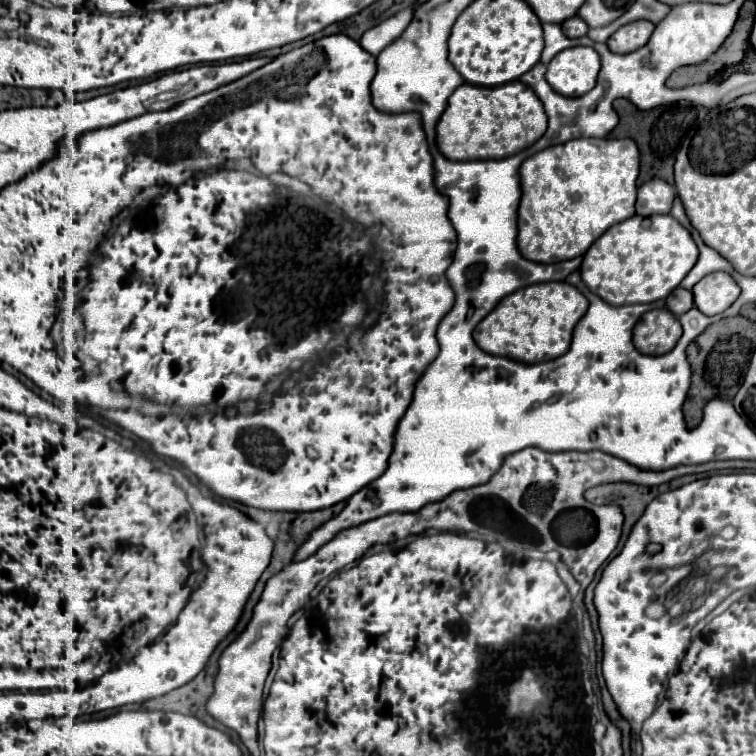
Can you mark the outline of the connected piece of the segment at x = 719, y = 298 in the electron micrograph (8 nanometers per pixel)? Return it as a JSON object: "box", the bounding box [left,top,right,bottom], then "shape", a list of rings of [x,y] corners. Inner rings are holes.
{"box":[692,273,740,315],"shape":[[[710,273],[702,281],[698,281],[692,289],[694,293],[694,305],[704,313],[704,315],[718,315],[726,311],[740,295],[740,287],[736,281],[724,273]]]}

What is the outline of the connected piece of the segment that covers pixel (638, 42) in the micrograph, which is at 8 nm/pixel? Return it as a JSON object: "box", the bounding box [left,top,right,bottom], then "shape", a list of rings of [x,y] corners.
{"box":[608,19,654,53],"shape":[[[646,19],[634,21],[630,25],[620,27],[608,39],[608,47],[612,53],[632,53],[632,51],[636,51],[648,43],[652,31],[654,31],[654,23],[650,23]]]}

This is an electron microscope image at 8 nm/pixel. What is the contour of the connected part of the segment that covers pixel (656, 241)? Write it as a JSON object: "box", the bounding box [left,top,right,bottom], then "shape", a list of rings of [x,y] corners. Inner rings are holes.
{"box":[580,215,698,305],"shape":[[[634,215],[614,227],[610,227],[600,239],[592,243],[592,247],[586,251],[580,273],[582,281],[594,291],[598,297],[602,297],[610,305],[634,305],[634,303],[652,303],[658,299],[666,299],[688,275],[688,271],[698,261],[698,247],[686,227],[682,227],[672,215],[652,215],[652,217],[640,217]]]}

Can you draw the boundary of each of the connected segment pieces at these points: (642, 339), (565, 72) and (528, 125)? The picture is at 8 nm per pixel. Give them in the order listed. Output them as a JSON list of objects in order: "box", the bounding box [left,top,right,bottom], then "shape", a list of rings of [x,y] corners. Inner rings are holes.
[{"box":[634,309,682,355],"shape":[[[668,309],[646,311],[634,327],[634,345],[644,355],[664,355],[672,351],[682,335],[682,325]]]},{"box":[546,47,600,97],"shape":[[[570,47],[548,63],[546,81],[560,95],[580,97],[594,87],[598,71],[600,55],[592,47]]]},{"box":[436,81,544,159],"shape":[[[512,81],[500,87],[476,87],[464,83],[448,99],[448,107],[436,127],[436,141],[448,159],[502,159],[534,145],[544,131],[544,107],[536,93],[522,81]]]}]

